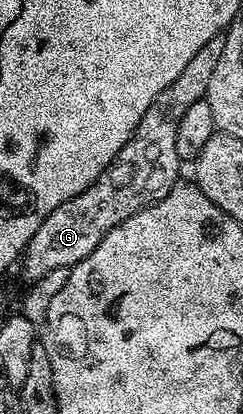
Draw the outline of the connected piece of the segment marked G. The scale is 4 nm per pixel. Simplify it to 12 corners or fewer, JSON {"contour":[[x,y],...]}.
{"contour":[[223,35],[142,114],[101,176],[22,253],[26,281],[72,269],[181,179],[178,122],[207,97]]}

